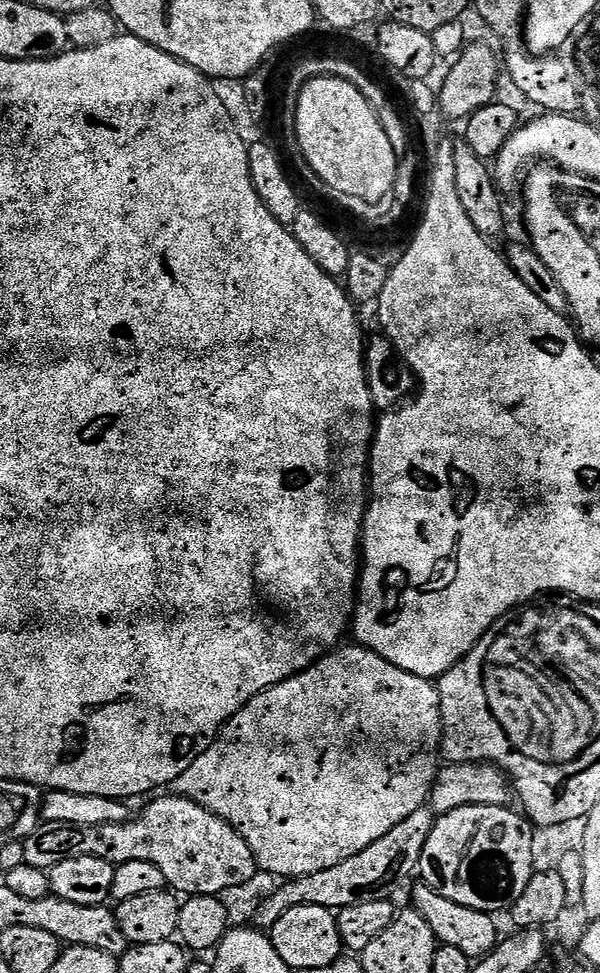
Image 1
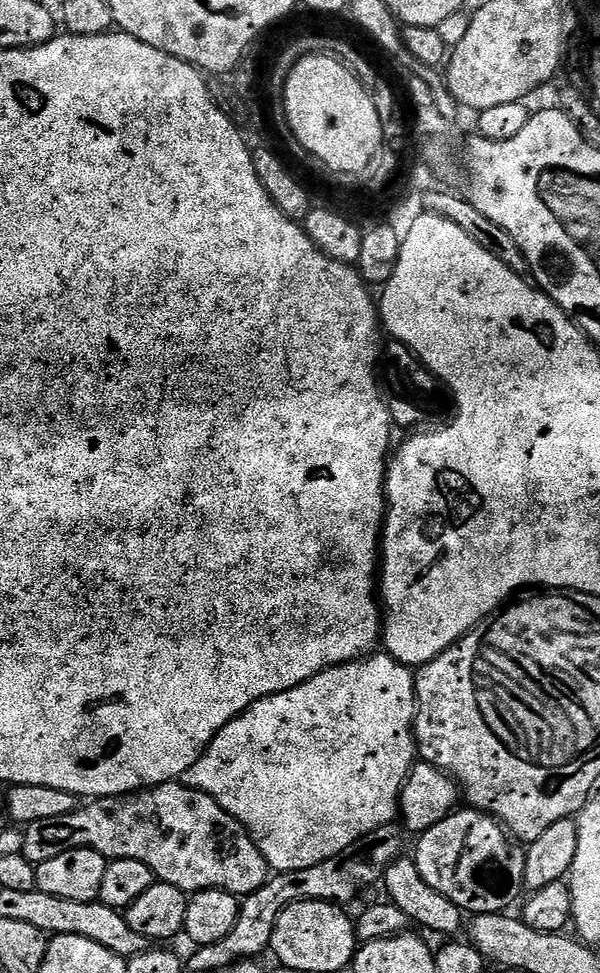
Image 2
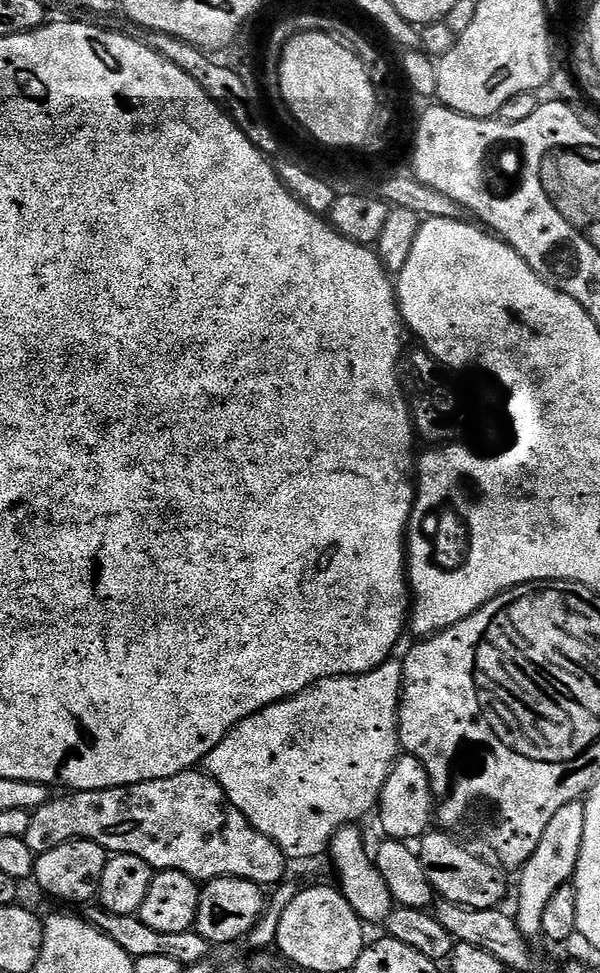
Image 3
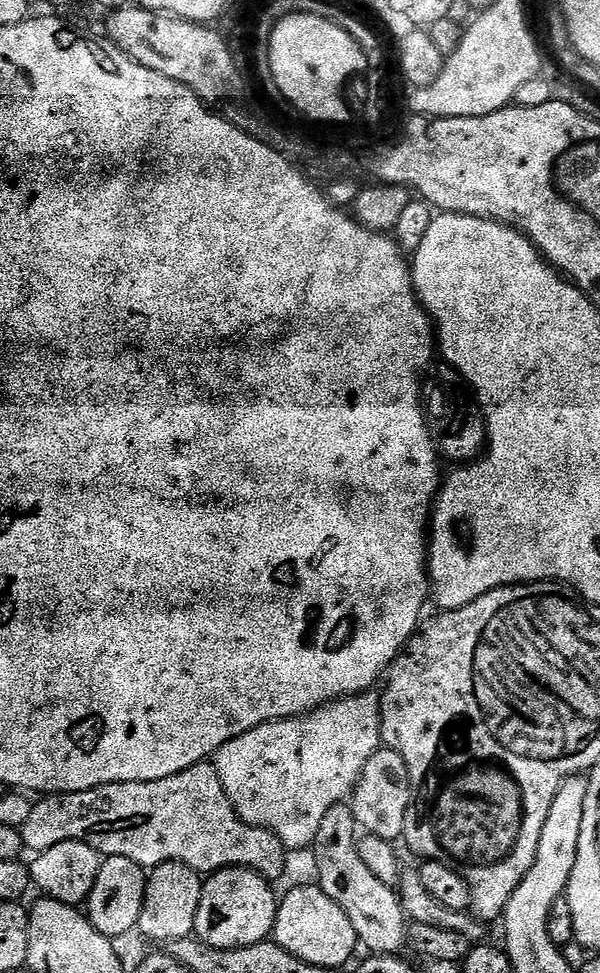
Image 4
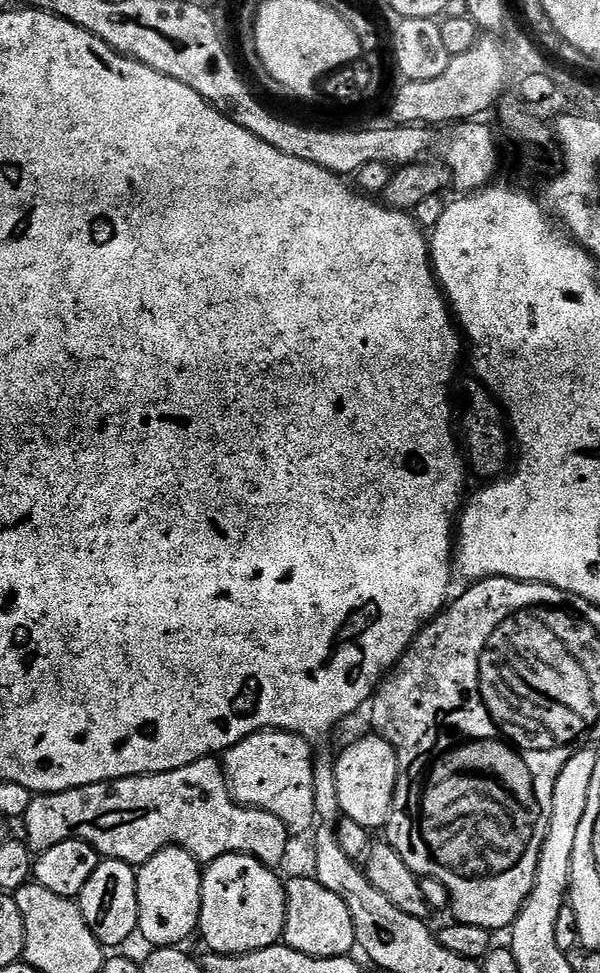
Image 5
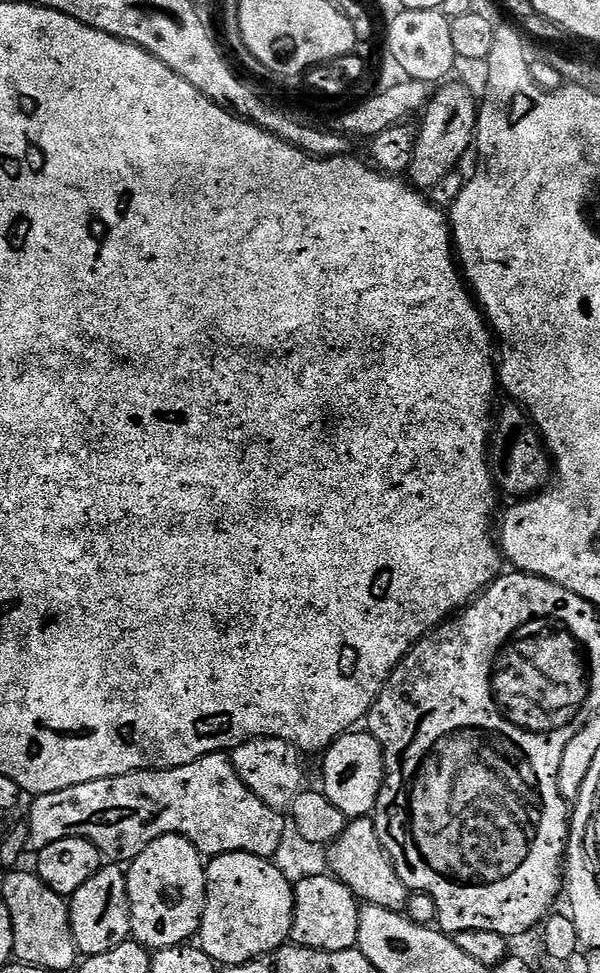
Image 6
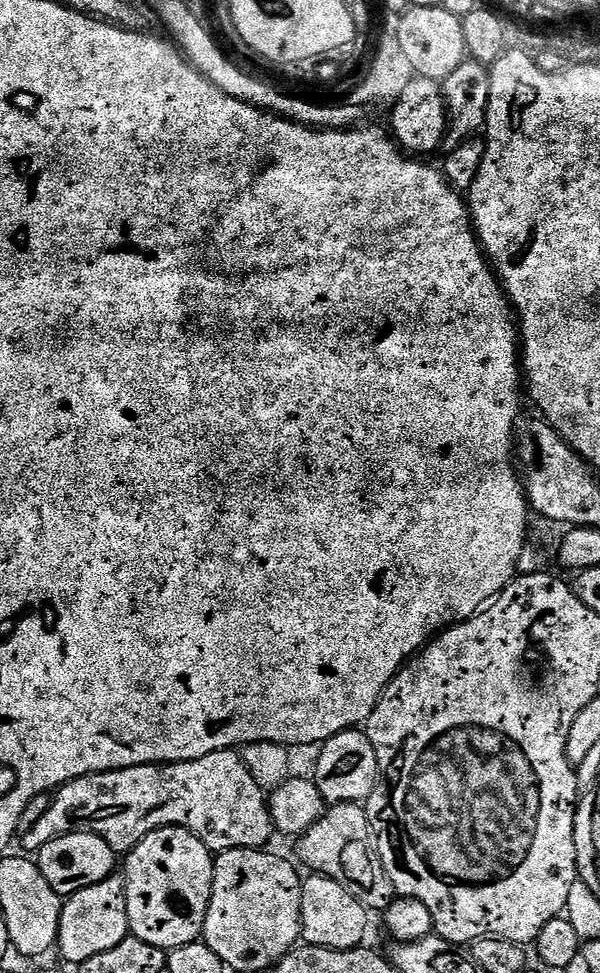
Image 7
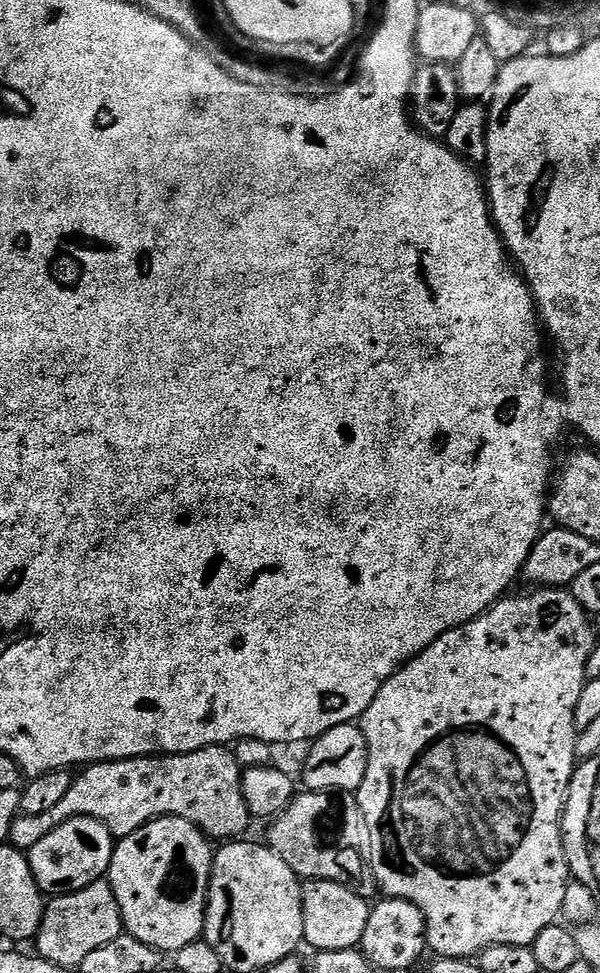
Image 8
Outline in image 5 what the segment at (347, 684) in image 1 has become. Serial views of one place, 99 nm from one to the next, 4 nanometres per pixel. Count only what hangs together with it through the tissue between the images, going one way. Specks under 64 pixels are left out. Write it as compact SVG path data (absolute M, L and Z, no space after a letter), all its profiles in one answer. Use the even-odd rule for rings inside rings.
M265 730L242 738L242 742L229 748L222 756L224 777L228 780L228 789L232 791L233 798L246 808L257 808L263 812L274 814L274 818L278 818L288 827L289 833L304 832L308 827L311 829L317 823L314 800L316 765L312 748L313 745L309 741L305 740L303 736L296 735L295 732Z

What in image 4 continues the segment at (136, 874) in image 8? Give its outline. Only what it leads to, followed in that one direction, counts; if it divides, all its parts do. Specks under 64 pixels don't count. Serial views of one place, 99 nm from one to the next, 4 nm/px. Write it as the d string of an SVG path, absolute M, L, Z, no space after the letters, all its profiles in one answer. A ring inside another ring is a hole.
M166 862L148 872L148 885L144 909L138 925L139 935L148 940L157 940L157 945L167 946L171 940L186 938L196 930L198 906L202 902L204 880L201 873L178 862Z

